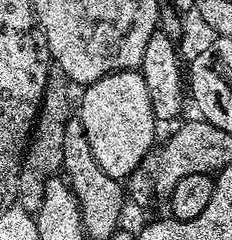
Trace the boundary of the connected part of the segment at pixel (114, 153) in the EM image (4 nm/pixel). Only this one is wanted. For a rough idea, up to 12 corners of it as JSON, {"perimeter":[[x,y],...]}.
{"perimeter":[[143,75],[84,86],[79,116],[99,167],[128,179],[154,148]]}

